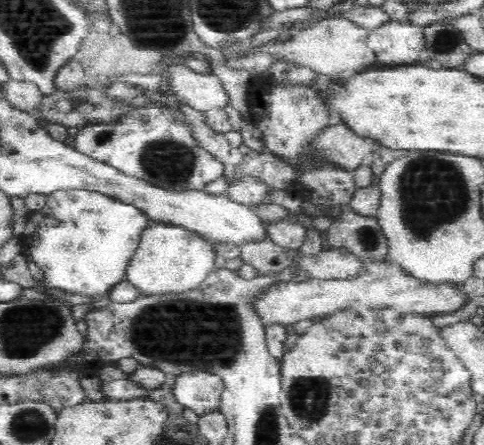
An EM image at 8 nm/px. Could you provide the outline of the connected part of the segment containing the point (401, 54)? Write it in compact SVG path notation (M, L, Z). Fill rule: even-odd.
M394 20L369 31L367 45L376 54L379 64L388 64L388 66L414 64L418 60L418 54L425 49L423 27L413 25L408 21Z

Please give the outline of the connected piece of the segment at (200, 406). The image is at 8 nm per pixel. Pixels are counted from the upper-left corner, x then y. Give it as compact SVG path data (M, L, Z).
M193 369L178 374L173 393L176 401L196 415L204 415L219 409L224 385L215 373Z

